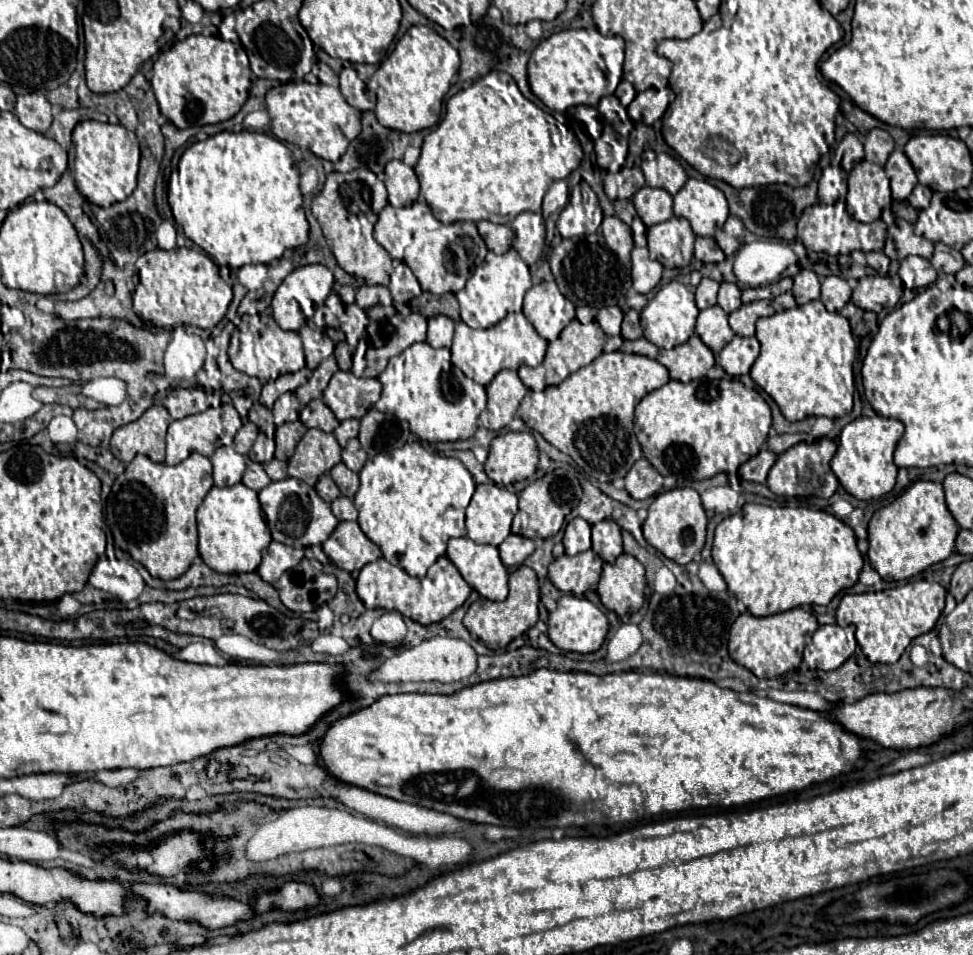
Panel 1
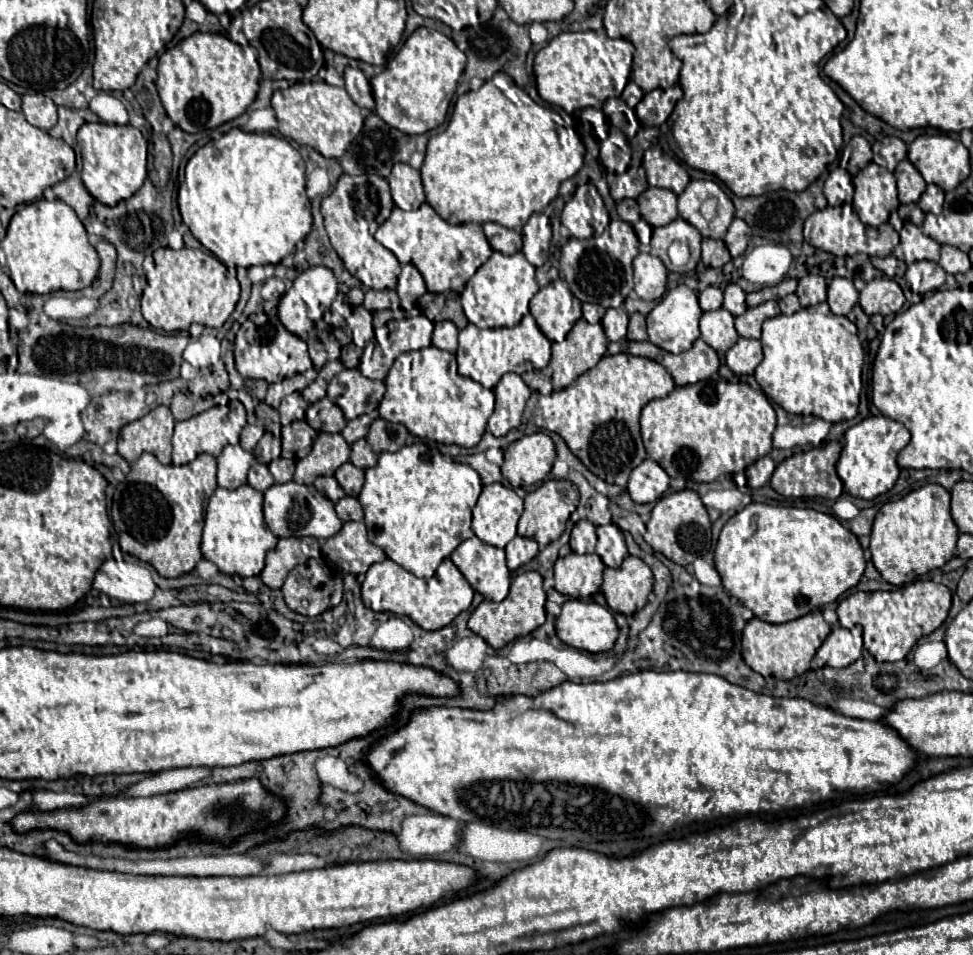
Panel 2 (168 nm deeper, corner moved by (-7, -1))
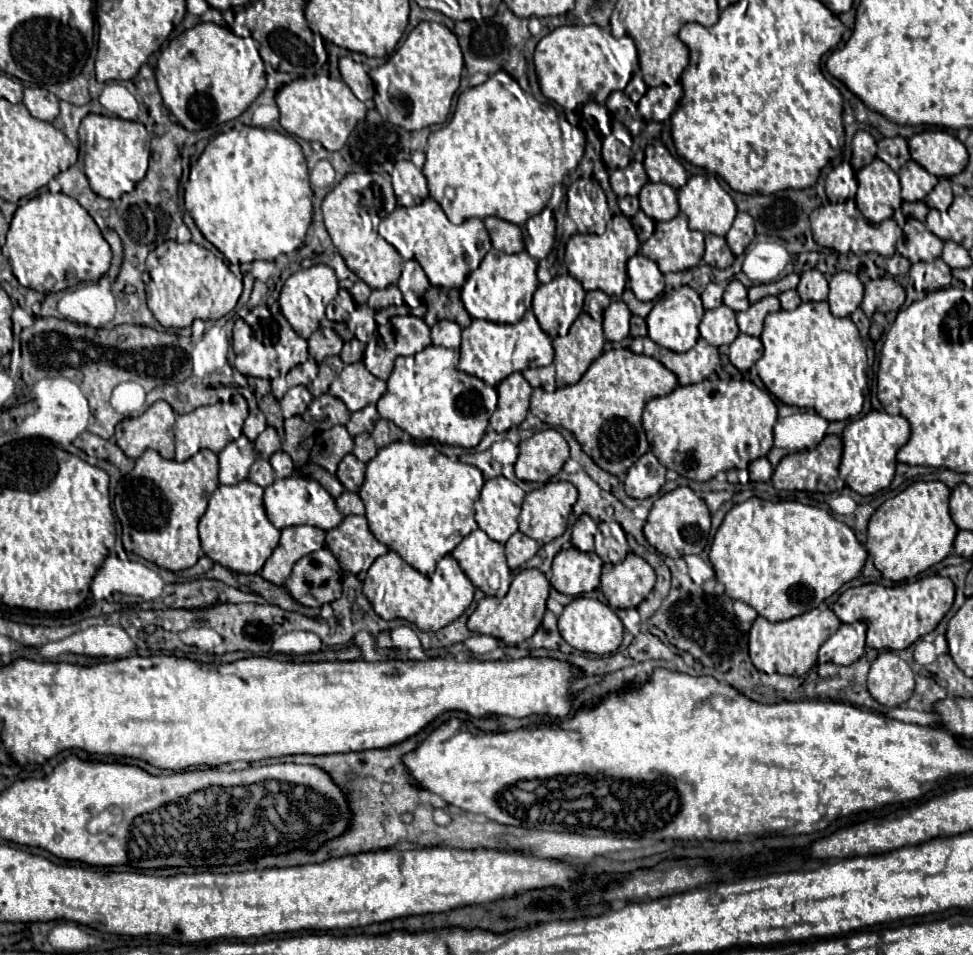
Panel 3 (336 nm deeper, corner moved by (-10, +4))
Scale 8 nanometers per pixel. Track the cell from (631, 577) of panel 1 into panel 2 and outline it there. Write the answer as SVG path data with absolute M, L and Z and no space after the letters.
M627 556L619 568L607 568L605 570L601 590L603 590L605 600L613 612L631 616L647 604L647 596L653 590L653 572L645 562L641 562L641 558Z

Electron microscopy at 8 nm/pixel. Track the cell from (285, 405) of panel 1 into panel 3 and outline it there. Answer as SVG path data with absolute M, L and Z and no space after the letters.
M302 385L288 389L288 393L280 401L284 417L288 419L288 417L294 417L294 415L302 415L308 409L308 401L310 399L312 399L312 395Z

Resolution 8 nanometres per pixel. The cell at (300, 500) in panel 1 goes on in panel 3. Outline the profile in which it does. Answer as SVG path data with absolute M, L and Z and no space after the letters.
M286 477L274 481L270 487L264 489L264 507L266 505L266 515L276 529L284 529L290 525L314 525L328 531L340 525L340 521L344 519L344 515L338 513L330 493L310 477Z

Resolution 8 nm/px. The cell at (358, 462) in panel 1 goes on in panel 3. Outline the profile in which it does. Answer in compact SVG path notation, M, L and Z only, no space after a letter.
M360 433L354 437L354 451L352 451L360 461L370 461L376 453L378 453L378 447L376 443L372 441L372 437L368 433Z

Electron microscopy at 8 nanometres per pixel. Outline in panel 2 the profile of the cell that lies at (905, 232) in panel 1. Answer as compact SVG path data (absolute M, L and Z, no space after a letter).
M905 222L903 230L899 232L900 242L893 251L893 255L906 264L917 260L939 260L939 244L925 236L919 226Z

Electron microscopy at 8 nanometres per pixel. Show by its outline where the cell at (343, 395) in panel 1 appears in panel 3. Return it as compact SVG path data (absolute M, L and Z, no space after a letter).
M360 361L346 365L330 385L330 395L342 399L352 413L374 405L384 391L386 381L374 377Z

